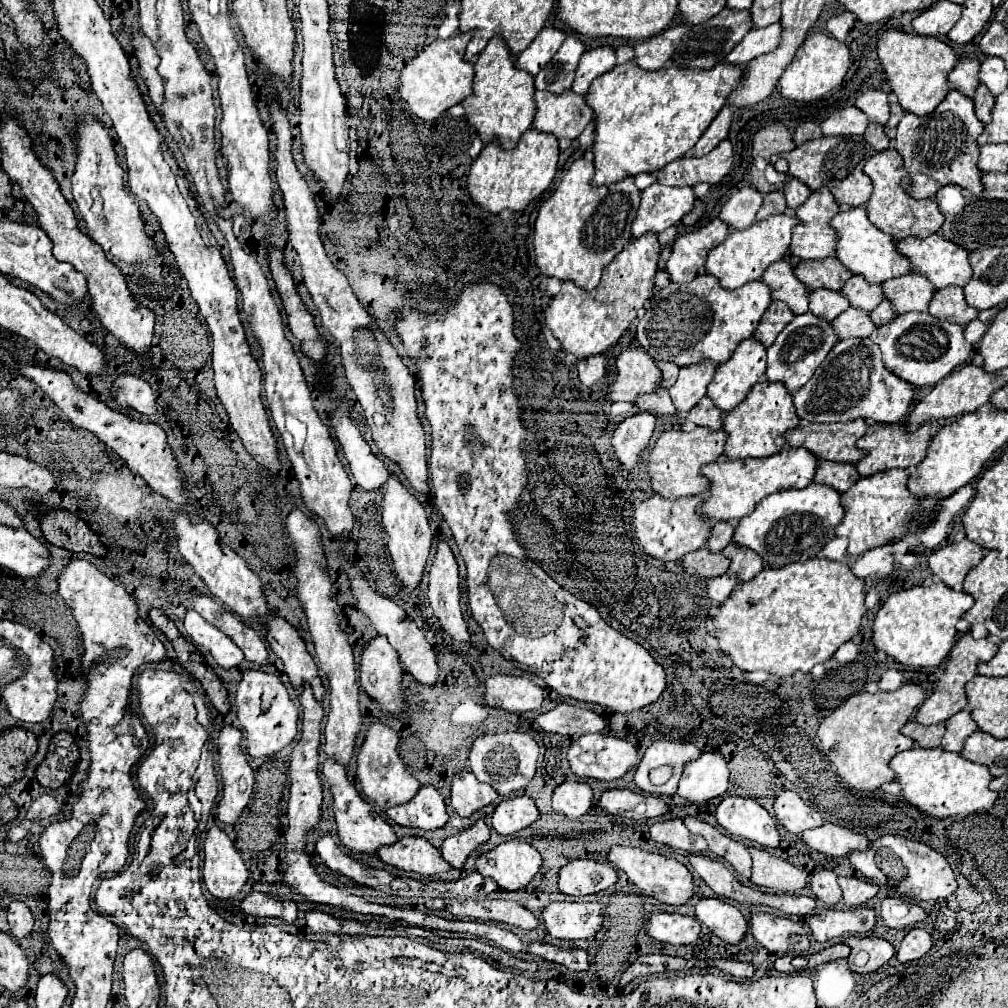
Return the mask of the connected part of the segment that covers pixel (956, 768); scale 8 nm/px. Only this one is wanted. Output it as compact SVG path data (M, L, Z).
M914 747L910 751L902 751L890 761L890 767L894 769L898 783L902 785L904 799L918 807L922 813L938 819L988 811L998 799L998 791L990 789L994 777L986 765L968 761L960 753L950 753L942 747Z

